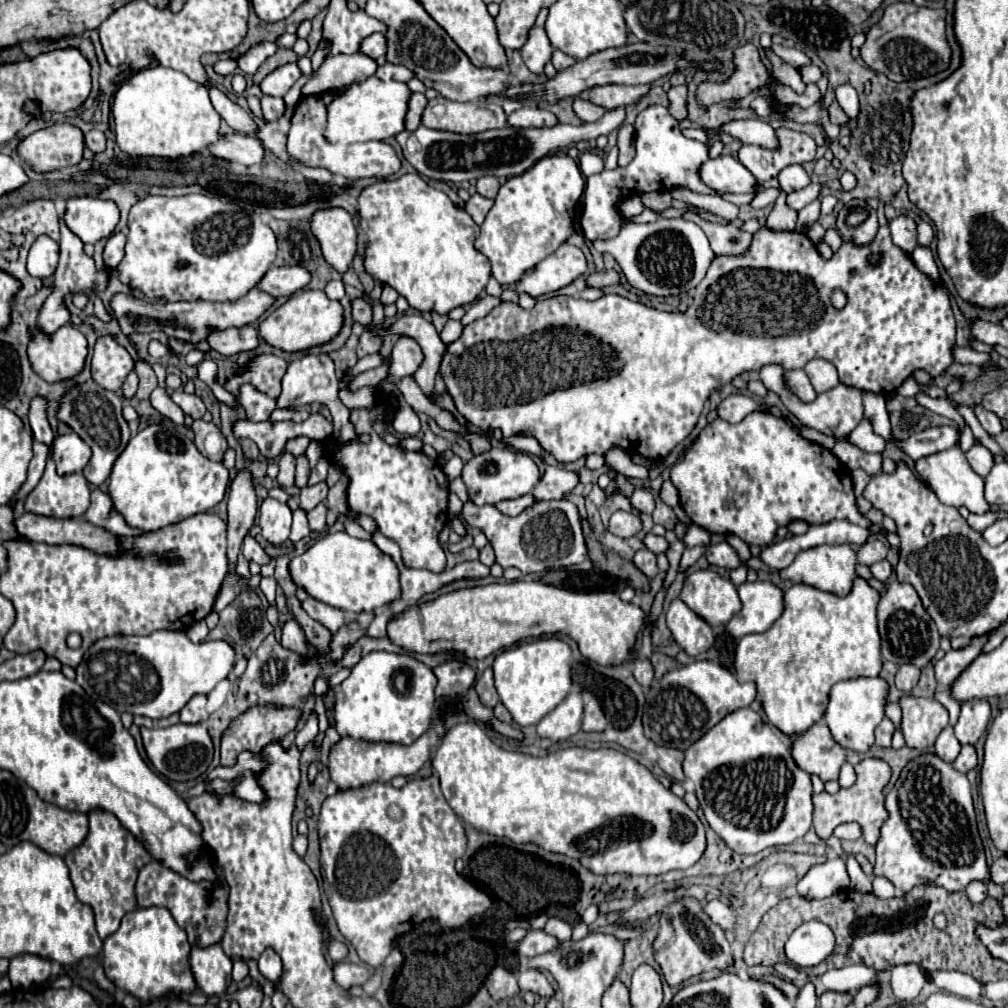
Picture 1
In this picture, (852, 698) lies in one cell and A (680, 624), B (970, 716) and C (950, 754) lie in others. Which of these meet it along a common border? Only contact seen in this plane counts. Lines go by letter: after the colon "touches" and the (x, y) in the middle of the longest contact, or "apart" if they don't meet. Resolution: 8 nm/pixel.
A: apart
B: apart
C: apart

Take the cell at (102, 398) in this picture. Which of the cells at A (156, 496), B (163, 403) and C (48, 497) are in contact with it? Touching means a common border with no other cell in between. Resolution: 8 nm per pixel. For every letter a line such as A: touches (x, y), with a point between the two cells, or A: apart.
A: touches (119, 455)
B: apart
C: touches (86, 480)

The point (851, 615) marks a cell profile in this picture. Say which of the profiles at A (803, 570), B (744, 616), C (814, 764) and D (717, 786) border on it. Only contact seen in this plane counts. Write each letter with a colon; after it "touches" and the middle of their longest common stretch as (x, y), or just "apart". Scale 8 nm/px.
A: touches (827, 591)
B: touches (771, 624)
C: touches (808, 727)
D: touches (773, 727)

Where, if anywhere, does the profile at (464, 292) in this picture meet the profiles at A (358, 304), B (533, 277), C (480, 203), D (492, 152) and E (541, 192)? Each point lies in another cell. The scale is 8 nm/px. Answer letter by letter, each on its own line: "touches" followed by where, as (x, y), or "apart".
A: apart
B: apart
C: touches (471, 217)
D: touches (421, 175)
E: touches (481, 252)

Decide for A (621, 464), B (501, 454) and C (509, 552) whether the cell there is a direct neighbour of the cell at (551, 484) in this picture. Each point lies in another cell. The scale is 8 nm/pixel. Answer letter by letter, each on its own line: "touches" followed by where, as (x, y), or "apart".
A: apart
B: touches (537, 482)
C: touches (551, 499)

